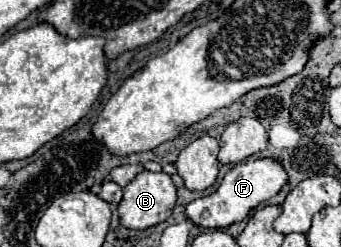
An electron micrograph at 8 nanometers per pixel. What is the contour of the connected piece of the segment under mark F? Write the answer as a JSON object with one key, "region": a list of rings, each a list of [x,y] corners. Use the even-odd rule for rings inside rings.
{"region":[[[263,157],[263,159],[247,159],[239,165],[235,165],[221,181],[219,189],[207,197],[195,199],[187,205],[187,217],[201,227],[207,229],[225,229],[237,221],[243,221],[251,209],[255,209],[259,203],[275,197],[281,187],[287,183],[287,171],[283,165],[279,165],[277,159]]]}

